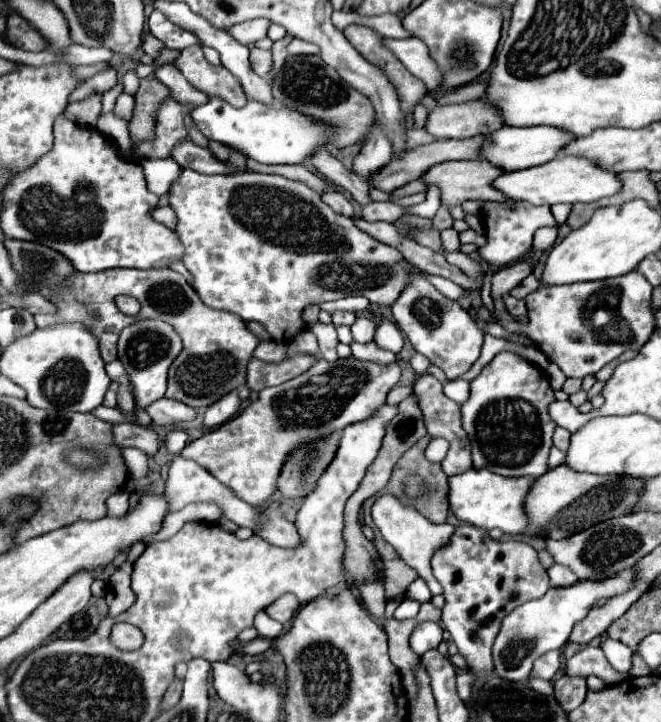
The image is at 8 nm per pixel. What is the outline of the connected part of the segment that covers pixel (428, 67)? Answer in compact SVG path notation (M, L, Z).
M384 39L384 45L400 59L400 63L418 79L424 81L428 91L434 91L440 85L440 69L428 55L428 47L424 41L410 39Z

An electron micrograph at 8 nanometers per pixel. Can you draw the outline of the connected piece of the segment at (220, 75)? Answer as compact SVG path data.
M200 45L186 47L174 63L182 71L182 75L206 95L218 95L234 107L244 107L248 103L240 81L228 69L210 65Z

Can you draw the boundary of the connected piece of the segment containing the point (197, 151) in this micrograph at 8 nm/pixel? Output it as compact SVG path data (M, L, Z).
M190 139L178 143L172 151L172 159L178 161L186 169L194 169L198 173L232 173L228 163L220 163L208 147L198 147Z

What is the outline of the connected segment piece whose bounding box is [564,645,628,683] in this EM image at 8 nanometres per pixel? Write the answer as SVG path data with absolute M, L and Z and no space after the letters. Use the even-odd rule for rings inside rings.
M584 647L582 651L578 651L574 657L570 657L566 661L566 669L568 675L596 675L600 679L604 679L606 683L620 683L620 679L626 679L628 675L620 675L618 671L614 671L608 663L608 659L604 657L600 647Z

